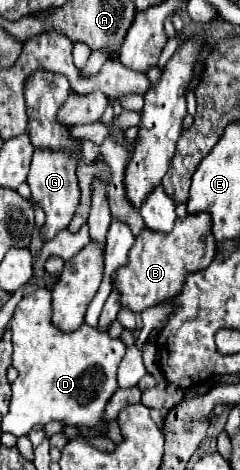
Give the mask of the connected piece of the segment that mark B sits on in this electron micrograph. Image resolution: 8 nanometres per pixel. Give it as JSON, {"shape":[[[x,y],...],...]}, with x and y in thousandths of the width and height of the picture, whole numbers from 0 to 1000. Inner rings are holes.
{"shape":[[[829,453],[738,466],[721,491],[696,500],[596,487],[538,534],[538,560],[471,589],[471,615],[504,628],[504,653],[554,666],[596,666],[638,649],[729,636],[771,606],[771,589],[854,572],[904,538],[904,517],[879,504],[871,479],[871,457]]]}

